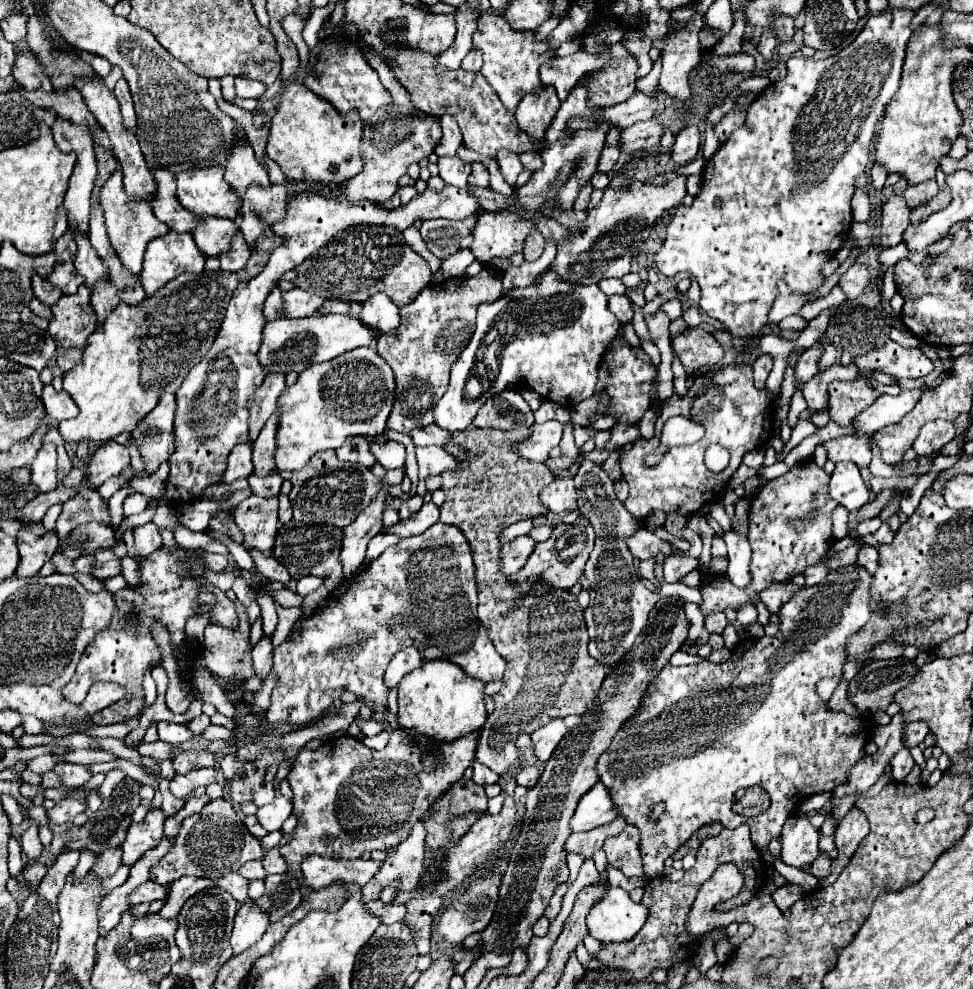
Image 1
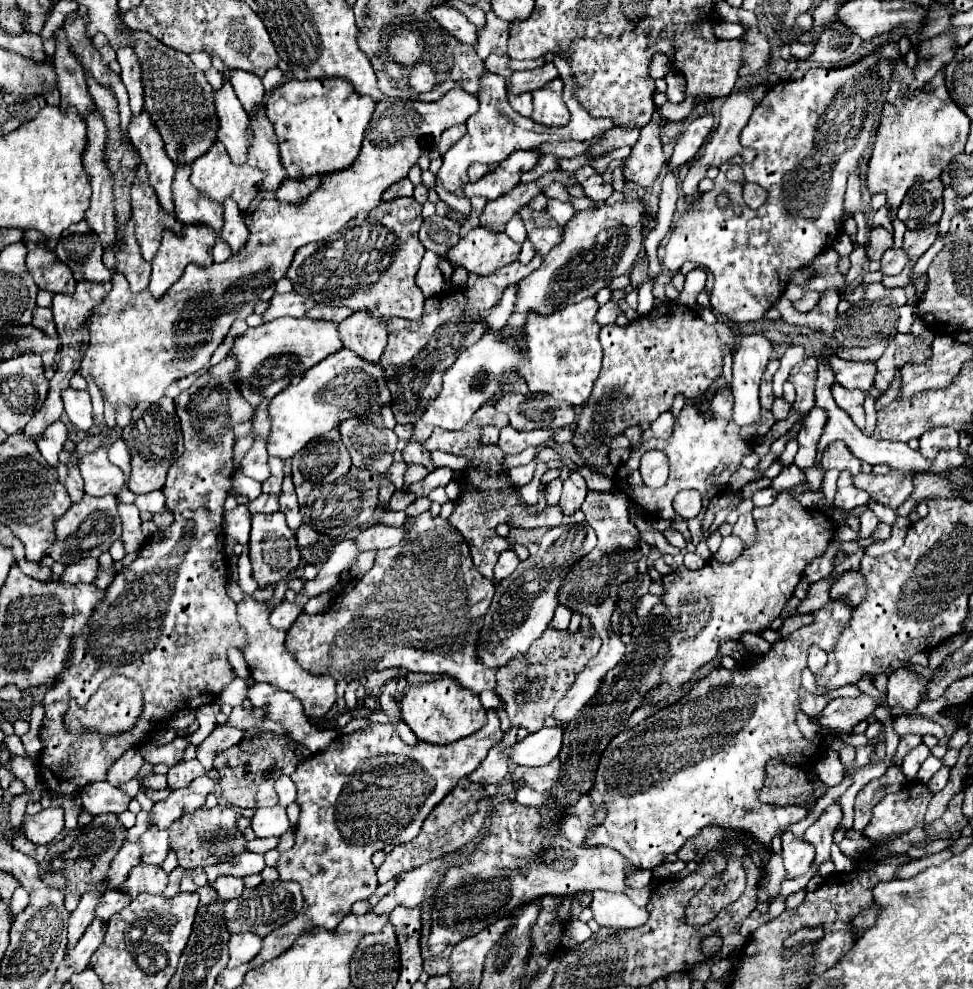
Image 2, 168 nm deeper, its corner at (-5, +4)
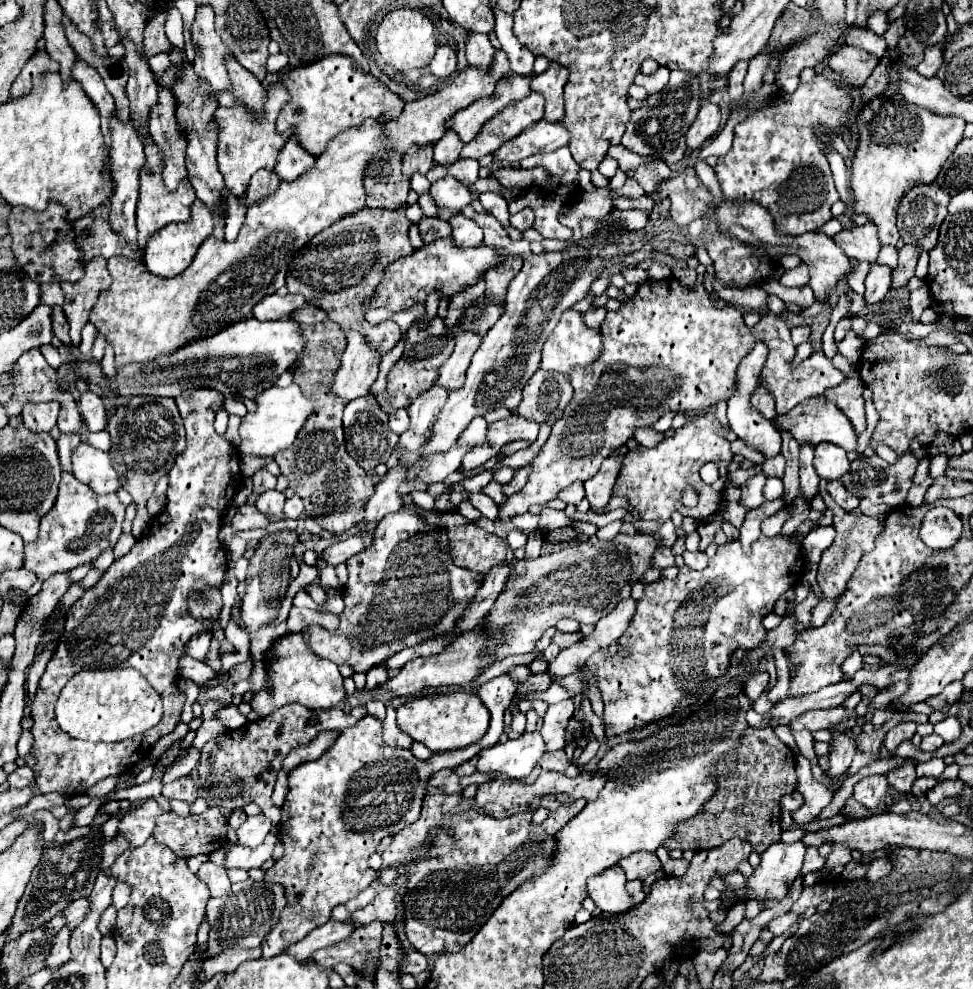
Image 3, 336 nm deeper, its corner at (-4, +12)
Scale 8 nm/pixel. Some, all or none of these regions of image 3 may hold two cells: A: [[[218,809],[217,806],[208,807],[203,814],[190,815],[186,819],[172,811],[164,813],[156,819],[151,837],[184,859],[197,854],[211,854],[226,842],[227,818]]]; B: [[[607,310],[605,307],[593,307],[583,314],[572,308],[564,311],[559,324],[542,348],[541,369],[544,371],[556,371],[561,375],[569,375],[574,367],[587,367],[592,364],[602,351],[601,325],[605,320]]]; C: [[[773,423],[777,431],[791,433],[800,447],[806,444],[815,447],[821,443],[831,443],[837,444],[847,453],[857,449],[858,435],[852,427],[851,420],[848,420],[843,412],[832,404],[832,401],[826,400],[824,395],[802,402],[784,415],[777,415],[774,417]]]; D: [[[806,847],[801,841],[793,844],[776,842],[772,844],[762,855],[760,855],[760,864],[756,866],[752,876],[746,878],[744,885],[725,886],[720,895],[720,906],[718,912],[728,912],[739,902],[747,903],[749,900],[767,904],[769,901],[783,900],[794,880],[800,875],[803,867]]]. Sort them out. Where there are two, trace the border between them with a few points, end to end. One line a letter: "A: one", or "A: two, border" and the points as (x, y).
A: one
B: two, border (583, 314), (582, 321), (588, 327), (599, 330)
C: one
D: one

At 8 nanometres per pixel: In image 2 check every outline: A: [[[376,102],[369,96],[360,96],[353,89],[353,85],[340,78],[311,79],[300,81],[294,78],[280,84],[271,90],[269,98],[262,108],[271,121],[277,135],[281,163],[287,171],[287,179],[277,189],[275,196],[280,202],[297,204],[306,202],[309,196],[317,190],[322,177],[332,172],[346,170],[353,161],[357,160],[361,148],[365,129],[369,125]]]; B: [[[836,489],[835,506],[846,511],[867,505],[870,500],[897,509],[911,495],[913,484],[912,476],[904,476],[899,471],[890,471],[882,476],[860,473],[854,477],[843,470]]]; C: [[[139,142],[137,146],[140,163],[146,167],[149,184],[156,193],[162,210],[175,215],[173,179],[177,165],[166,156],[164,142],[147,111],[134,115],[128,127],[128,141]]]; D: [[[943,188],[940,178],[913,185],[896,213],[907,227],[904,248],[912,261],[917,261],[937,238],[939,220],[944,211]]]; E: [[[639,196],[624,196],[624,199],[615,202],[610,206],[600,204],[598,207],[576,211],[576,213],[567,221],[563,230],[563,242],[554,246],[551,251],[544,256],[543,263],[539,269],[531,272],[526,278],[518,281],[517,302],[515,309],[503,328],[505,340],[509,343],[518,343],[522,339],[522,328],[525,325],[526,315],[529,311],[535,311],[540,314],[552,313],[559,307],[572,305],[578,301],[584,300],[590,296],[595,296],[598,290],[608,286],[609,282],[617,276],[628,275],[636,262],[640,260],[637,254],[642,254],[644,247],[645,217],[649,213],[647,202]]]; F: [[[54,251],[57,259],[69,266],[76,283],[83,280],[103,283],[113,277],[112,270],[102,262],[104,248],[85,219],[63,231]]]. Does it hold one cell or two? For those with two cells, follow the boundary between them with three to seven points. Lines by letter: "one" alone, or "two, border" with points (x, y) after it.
A: two, border (321, 177), (312, 175), (307, 179), (288, 178)
B: two, border (854, 477), (853, 481), (859, 487), (862, 487), (871, 499)
C: one
D: two, border (938, 223), (922, 226), (907, 229)
E: one
F: one

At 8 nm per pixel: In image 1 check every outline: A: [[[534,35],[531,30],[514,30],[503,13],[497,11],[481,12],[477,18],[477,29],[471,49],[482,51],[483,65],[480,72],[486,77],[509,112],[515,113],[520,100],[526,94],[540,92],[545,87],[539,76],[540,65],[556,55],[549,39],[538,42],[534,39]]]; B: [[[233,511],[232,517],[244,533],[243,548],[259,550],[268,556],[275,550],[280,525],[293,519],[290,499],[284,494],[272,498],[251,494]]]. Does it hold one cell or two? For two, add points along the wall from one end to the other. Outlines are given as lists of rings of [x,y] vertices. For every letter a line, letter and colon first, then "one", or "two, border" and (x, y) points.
A: one
B: two, border (277, 497), (278, 522), (280, 524)

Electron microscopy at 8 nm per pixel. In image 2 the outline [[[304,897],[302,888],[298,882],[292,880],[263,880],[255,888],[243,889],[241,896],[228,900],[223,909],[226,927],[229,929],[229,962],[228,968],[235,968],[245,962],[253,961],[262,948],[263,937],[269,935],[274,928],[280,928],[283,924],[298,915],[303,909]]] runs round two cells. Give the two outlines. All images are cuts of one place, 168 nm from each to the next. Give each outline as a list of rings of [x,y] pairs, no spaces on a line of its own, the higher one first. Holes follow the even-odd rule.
[[[263,880],[255,888],[243,889],[241,896],[228,900],[223,909],[226,927],[230,934],[251,931],[254,934],[265,937],[274,928],[280,928],[283,924],[298,915],[303,909],[304,897],[302,888],[298,882],[292,880]]]
[[[251,931],[233,933],[229,937],[228,968],[235,968],[245,962],[253,961],[262,948],[263,937]]]

